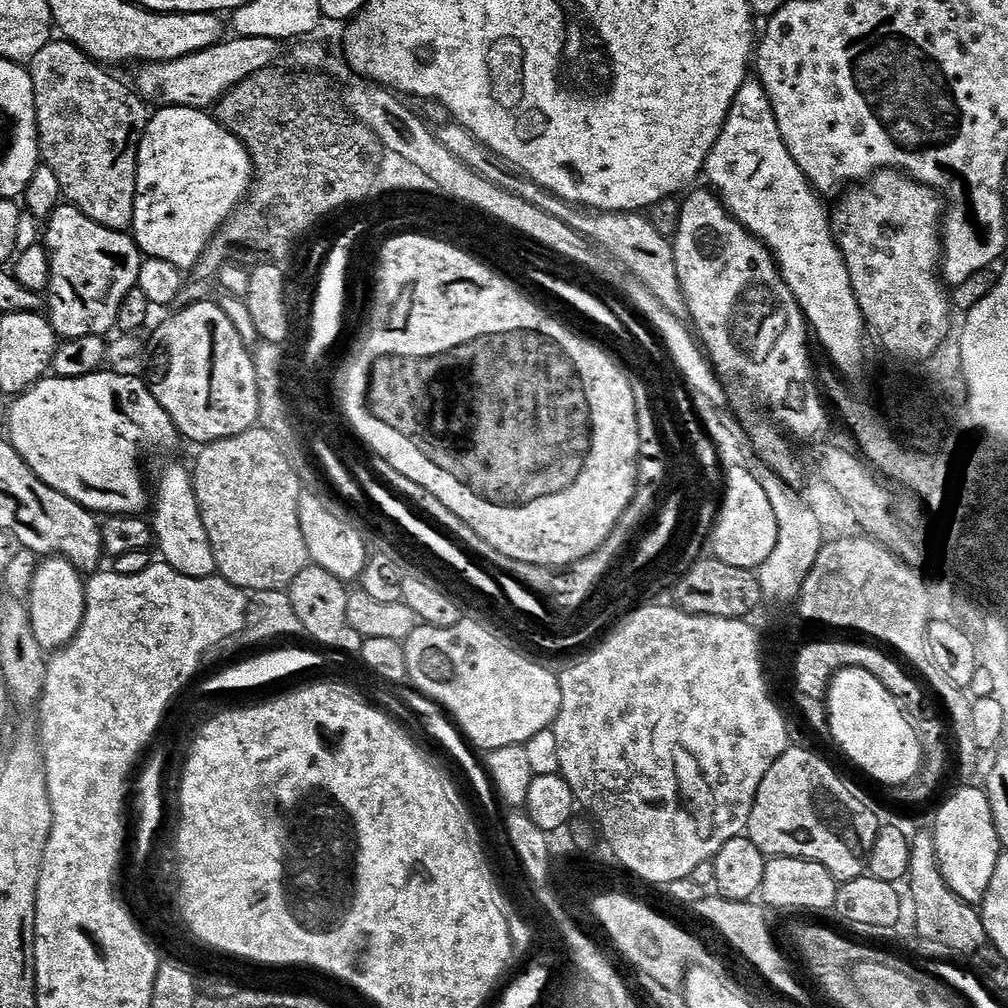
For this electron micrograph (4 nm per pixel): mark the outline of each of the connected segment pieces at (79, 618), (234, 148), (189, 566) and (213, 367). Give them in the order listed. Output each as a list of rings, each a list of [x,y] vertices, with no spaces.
[[[50,556],[39,561],[26,603],[34,626],[34,638],[38,638],[45,650],[64,648],[78,634],[84,621],[85,587],[85,577],[64,557]]]
[[[160,108],[157,113],[157,116],[155,113],[149,119],[148,129],[144,131],[144,137],[136,155],[136,201],[134,202],[134,218],[132,219],[130,232],[145,257],[153,260],[165,260],[174,266],[178,266],[181,270],[190,270],[196,265],[198,258],[202,258],[202,252],[206,250],[206,246],[212,241],[212,235],[230,219],[234,209],[248,195],[254,183],[252,157],[244,149],[243,142],[232,132],[227,132],[216,121],[215,115],[209,114],[207,111],[199,108]]]
[[[172,464],[160,472],[160,481],[154,484],[154,503],[151,505],[150,523],[155,543],[160,544],[163,563],[170,565],[178,574],[186,574],[190,578],[206,578],[217,575],[214,562],[214,550],[210,546],[210,538],[206,534],[206,526],[202,526],[202,514],[196,501],[196,488],[192,485],[192,472],[180,464]]]
[[[219,303],[212,304],[192,304],[189,308],[184,308],[181,312],[173,314],[169,320],[164,320],[152,332],[152,337],[146,340],[146,356],[148,354],[148,376],[146,375],[146,383],[150,391],[154,394],[154,398],[162,406],[162,410],[166,410],[166,414],[170,414],[170,418],[176,423],[177,433],[181,437],[184,436],[188,440],[193,440],[196,446],[212,444],[216,440],[222,438],[230,438],[234,434],[242,434],[246,430],[257,427],[259,418],[259,386],[261,384],[256,377],[256,361],[253,353],[242,342],[239,337],[238,330],[234,328],[234,324],[220,309]]]

